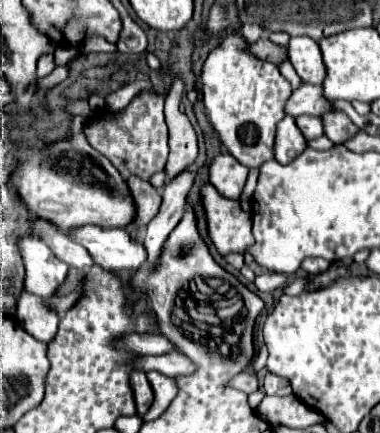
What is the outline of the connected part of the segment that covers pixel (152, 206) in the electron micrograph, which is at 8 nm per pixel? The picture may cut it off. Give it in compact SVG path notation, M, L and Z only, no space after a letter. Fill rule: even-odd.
M136 175L130 177L128 185L134 193L134 201L138 201L138 221L134 221L132 229L140 229L158 215L158 209L162 205L162 195L150 181L140 179Z

